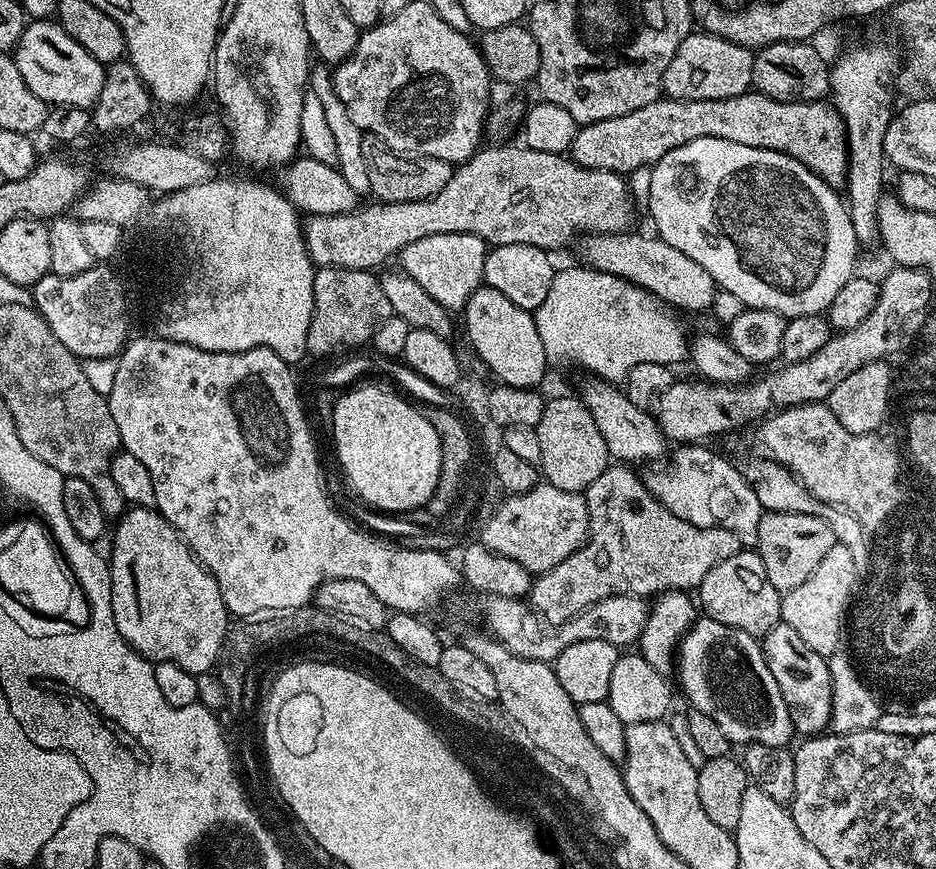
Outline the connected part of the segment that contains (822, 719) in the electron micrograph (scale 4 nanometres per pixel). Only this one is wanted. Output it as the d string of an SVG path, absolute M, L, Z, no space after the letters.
M783 622L774 625L762 638L762 647L766 666L782 690L782 702L790 710L790 722L793 733L801 737L819 736L832 722L832 675L828 661L823 656L814 654L795 630L790 630Z

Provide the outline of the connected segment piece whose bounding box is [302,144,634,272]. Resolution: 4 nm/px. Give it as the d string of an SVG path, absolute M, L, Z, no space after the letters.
M504 144L501 148L487 148L487 146L481 147L474 155L469 158L469 160L464 161L463 164L453 167L452 177L450 182L446 182L446 186L442 186L442 190L438 190L436 196L431 196L430 198L422 198L418 202L394 202L393 204L385 204L383 202L373 203L373 208L364 208L364 206L357 207L354 212L347 212L346 214L326 214L325 216L308 216L307 219L303 221L302 231L304 234L304 245L308 251L308 257L312 259L313 265L319 266L321 268L353 268L354 270L362 270L363 272L369 270L379 269L381 266L379 264L384 264L388 259L397 257L402 249L406 246L410 246L410 242L418 242L418 238L430 238L430 234L474 234L478 238L482 238L485 244L489 246L514 246L515 244L529 244L530 246L538 246L545 250L553 250L552 248L564 248L572 239L575 241L577 238L583 238L589 234L595 234L598 232L627 232L633 227L632 224L632 203L634 203L634 197L632 194L632 189L628 187L627 179L621 173L618 172L607 172L606 170L594 170L593 168L587 168L581 164L575 164L567 155L564 154L546 154L542 150L534 150L533 148L525 148L523 146L517 146L517 148L511 148L510 145Z

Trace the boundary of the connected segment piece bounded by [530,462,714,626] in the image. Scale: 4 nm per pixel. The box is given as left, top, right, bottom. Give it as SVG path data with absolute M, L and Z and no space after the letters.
M616 462L598 474L597 480L583 493L584 501L588 504L588 538L584 545L570 554L570 558L558 562L558 566L548 572L539 573L531 581L531 607L549 625L566 624L569 618L607 596L652 598L669 590L696 590L702 578L714 570L712 564L692 564L692 556L684 556L684 536L676 536L676 515L666 510L662 502L655 500L643 479L637 473L635 476L628 468L631 467Z

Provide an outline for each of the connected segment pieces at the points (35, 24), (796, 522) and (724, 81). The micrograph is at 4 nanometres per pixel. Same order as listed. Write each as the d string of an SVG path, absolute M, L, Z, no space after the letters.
M36 18L25 23L22 38L14 49L14 59L26 86L49 106L73 104L90 110L98 102L98 94L102 94L105 65L90 58L55 19Z
M764 512L758 526L759 551L762 562L766 566L766 578L780 593L794 590L794 586L802 586L822 558L826 558L826 550L836 544L830 526L820 516L810 514L794 514L793 512Z
M693 30L674 50L670 66L666 66L663 95L670 100L717 100L734 98L752 88L754 78L754 52L738 46L713 32Z

